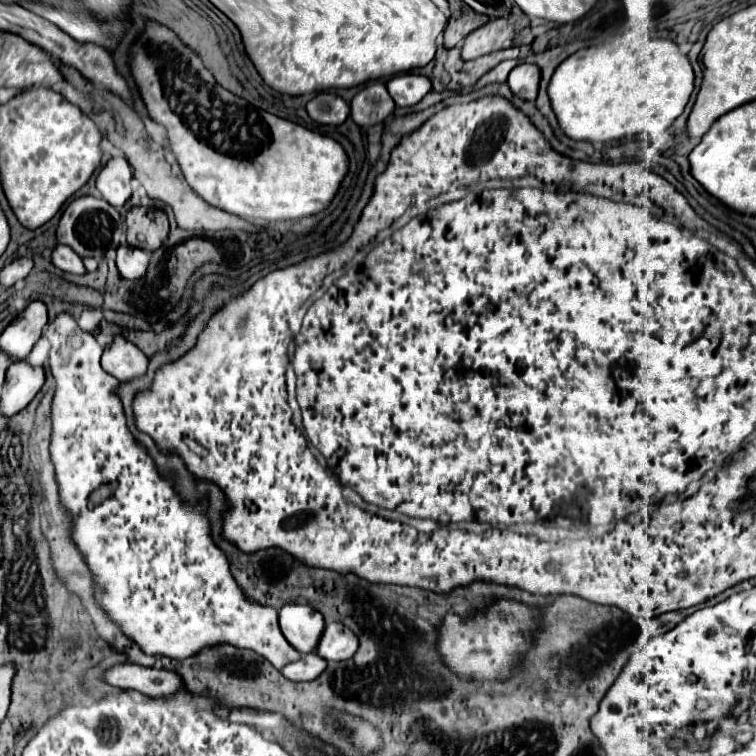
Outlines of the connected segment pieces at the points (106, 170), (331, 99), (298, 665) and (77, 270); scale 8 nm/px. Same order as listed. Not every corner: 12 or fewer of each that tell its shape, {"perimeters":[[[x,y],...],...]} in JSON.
{"perimeters":[[[111,157],[97,175],[107,203],[123,207],[131,197],[125,157]],[[319,93],[307,113],[323,125],[341,125],[349,105],[335,93]],[[315,653],[283,667],[291,681],[313,681],[327,661]],[[57,243],[51,253],[55,267],[83,275],[85,267],[71,247]]]}

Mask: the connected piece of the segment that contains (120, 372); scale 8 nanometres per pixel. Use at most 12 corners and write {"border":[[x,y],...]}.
{"border":[[115,335],[103,351],[109,375],[127,381],[145,373],[147,357]]}

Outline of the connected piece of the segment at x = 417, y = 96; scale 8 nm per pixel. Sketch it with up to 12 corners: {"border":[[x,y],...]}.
{"border":[[403,73],[387,81],[397,107],[417,105],[431,91],[425,75]]}

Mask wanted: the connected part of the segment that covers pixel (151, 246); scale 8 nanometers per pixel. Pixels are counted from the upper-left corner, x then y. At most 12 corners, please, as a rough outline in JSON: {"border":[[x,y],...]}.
{"border":[[127,211],[127,243],[147,251],[163,245],[169,233],[165,211]]}

